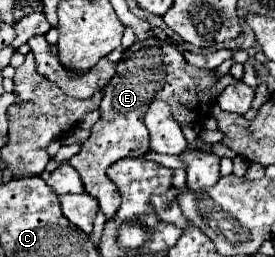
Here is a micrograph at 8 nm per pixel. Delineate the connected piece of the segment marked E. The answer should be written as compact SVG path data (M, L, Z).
M166 42L162 46L132 46L122 54L122 60L116 62L114 78L104 88L104 98L98 110L100 120L92 126L90 138L82 144L82 152L68 160L68 164L74 166L80 174L84 190L98 200L100 210L106 214L106 218L112 218L120 206L118 188L114 186L114 182L110 182L110 178L106 178L106 170L126 156L138 158L150 150L150 136L144 124L144 114L150 102L166 102L178 124L200 124L210 114L216 100L210 92L210 88L218 82L214 74L214 70L188 66L184 54L178 50L178 44Z

